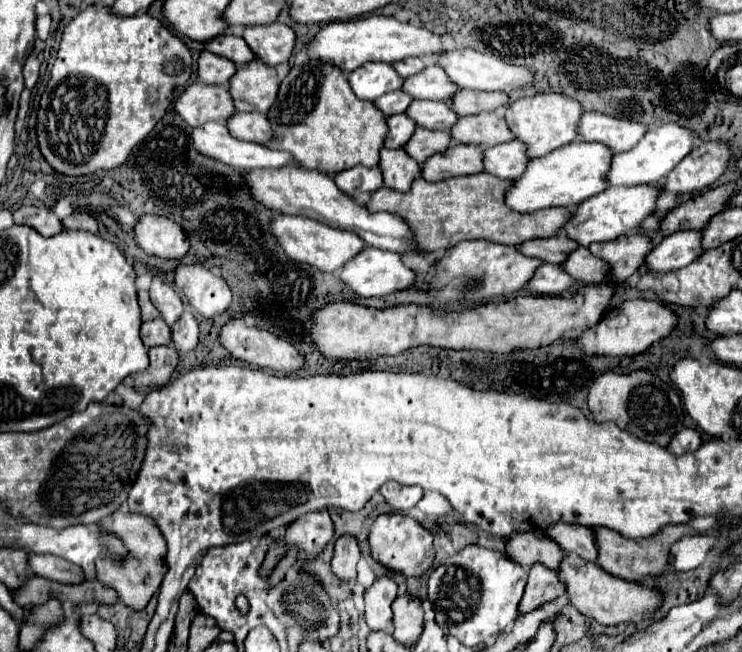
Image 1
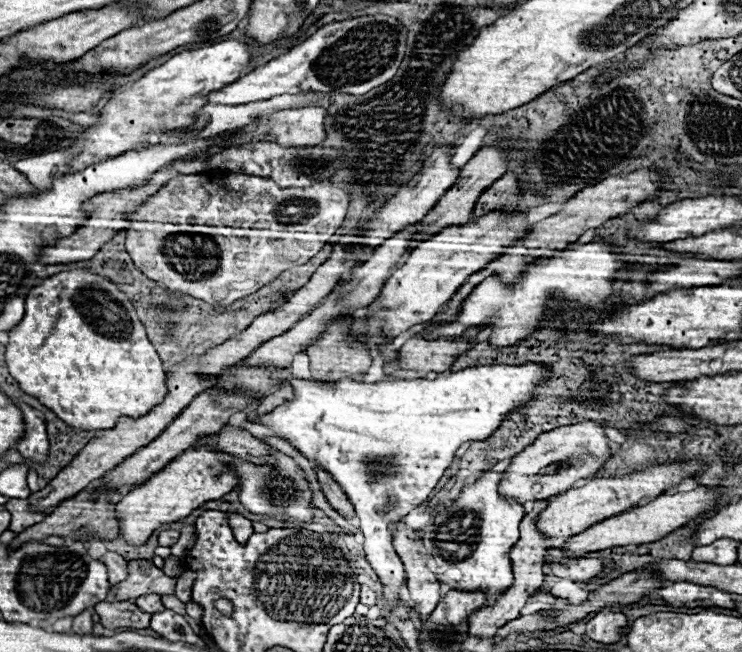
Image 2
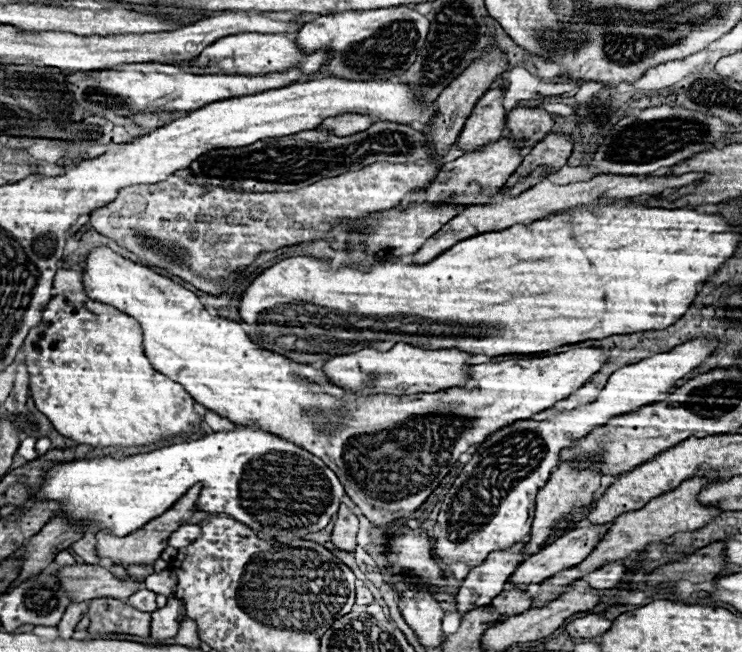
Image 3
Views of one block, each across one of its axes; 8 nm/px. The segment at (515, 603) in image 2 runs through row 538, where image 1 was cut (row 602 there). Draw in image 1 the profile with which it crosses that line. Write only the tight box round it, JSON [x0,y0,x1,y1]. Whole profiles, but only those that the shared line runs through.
[518,564,564,614]

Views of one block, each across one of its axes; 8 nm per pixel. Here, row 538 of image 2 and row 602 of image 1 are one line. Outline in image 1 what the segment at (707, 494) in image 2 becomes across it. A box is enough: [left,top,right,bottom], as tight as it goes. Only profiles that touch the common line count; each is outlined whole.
[558,554,662,626]

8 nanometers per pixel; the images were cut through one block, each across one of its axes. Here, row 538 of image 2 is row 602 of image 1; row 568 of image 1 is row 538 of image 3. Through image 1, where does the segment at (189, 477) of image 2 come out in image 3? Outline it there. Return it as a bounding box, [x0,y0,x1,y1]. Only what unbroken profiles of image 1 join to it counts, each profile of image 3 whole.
[96,484,202,564]

